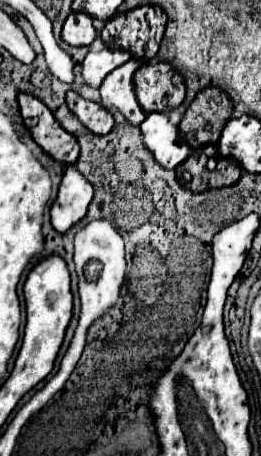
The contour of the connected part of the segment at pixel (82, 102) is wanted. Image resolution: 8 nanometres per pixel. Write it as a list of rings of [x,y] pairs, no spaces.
[[[73,90],[67,92],[67,106],[79,118],[79,122],[89,128],[93,134],[109,134],[113,128],[113,116],[101,106],[91,100],[81,98]]]

